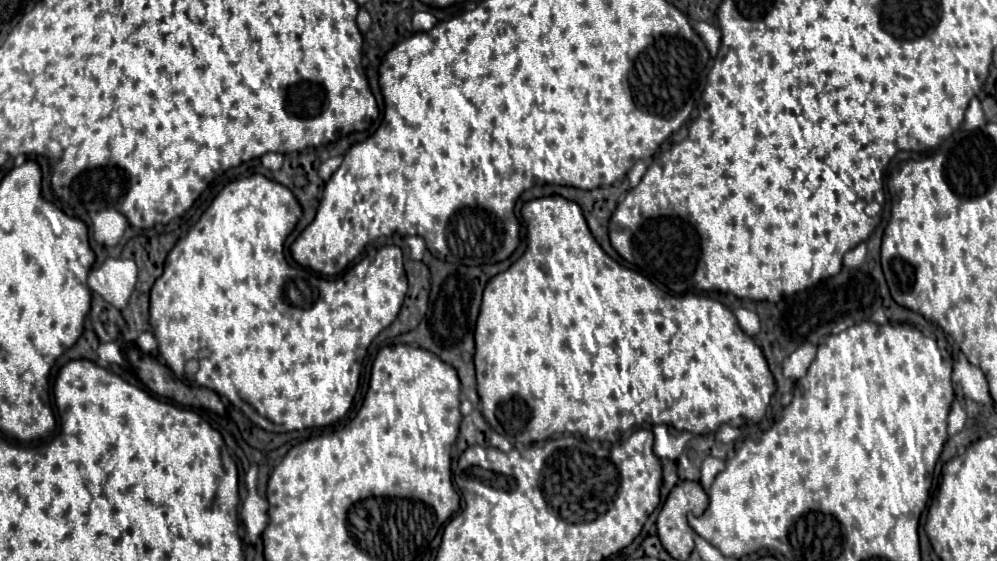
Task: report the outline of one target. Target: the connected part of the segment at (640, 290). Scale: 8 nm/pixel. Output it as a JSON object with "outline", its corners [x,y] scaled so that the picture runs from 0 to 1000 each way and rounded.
{"outline":[[[564,349],[536,353],[524,367],[524,381],[526,381],[526,392],[530,396],[528,449],[510,481],[489,499],[483,528],[481,560],[477,570],[477,592],[475,592],[475,606],[477,606],[475,652],[477,652],[479,706],[483,713],[483,738],[499,774],[508,777],[516,795],[520,791],[528,795],[566,770],[572,770],[572,774],[582,770],[584,777],[590,777],[602,788],[618,788],[618,784],[624,784],[632,766],[642,759],[652,763],[658,756],[668,756],[678,766],[690,766],[694,774],[712,774],[712,770],[718,770],[720,759],[724,756],[744,759],[748,752],[762,752],[766,745],[772,709],[778,695],[776,670],[768,649],[764,624],[756,613],[756,606],[750,595],[746,595],[736,560],[724,538],[714,535],[710,528],[698,528],[698,524],[684,524],[684,528],[668,524],[658,506],[654,506],[648,492],[614,463],[596,428],[584,385],[582,367],[574,357],[568,357]]]}

